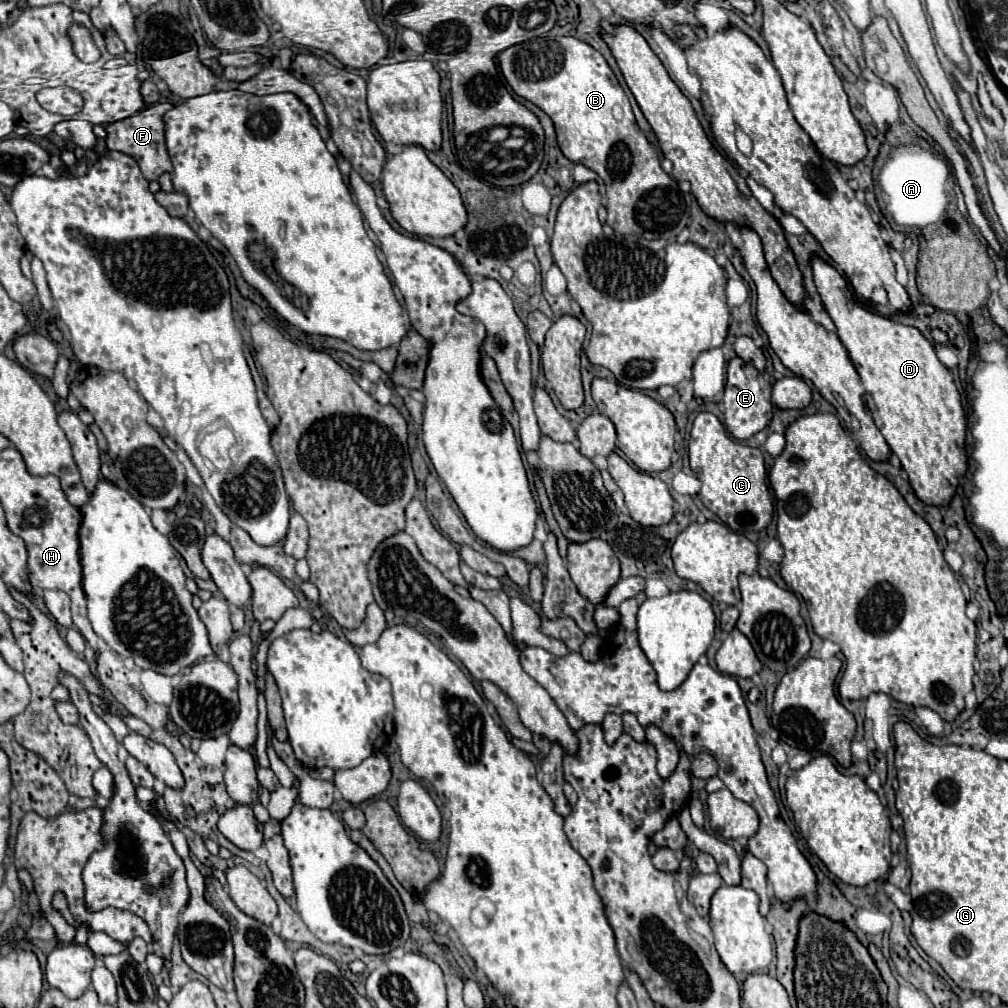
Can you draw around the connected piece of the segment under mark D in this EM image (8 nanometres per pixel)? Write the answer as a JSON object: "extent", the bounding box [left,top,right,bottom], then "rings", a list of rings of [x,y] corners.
{"extent":[813,258,967,506],"rings":[[[813,258],[813,278],[817,292],[825,304],[825,310],[837,326],[837,336],[847,348],[849,358],[857,374],[861,376],[861,382],[865,386],[865,400],[873,414],[875,426],[891,446],[893,454],[901,460],[903,470],[909,474],[911,488],[915,490],[921,502],[929,506],[947,506],[955,496],[959,478],[967,472],[967,452],[965,452],[967,420],[951,372],[939,362],[933,344],[925,340],[917,328],[903,326],[893,322],[891,318],[863,310],[853,300],[845,278],[835,268],[825,264],[821,258]]]}

